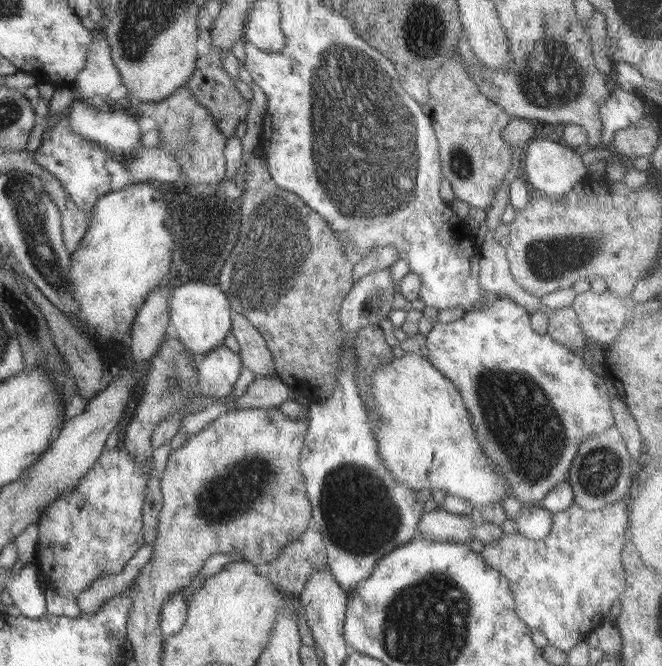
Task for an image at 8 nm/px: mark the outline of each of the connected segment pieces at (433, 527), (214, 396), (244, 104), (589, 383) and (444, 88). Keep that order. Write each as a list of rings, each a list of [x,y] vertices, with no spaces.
[[[435,509],[421,514],[418,526],[418,537],[424,540],[438,540],[438,542],[470,544],[474,539],[472,528],[481,520],[478,514],[466,517],[457,516],[444,510]]]
[[[225,344],[195,359],[199,392],[215,401],[232,394],[242,370],[242,358]]]
[[[212,40],[212,46],[209,52],[201,57],[198,56],[193,75],[188,82],[184,84],[184,87],[188,87],[188,89],[192,90],[192,93],[196,95],[198,103],[210,110],[214,121],[216,121],[216,125],[218,125],[220,131],[224,133],[226,142],[235,136],[234,134],[238,124],[245,120],[244,118],[246,118],[246,114],[248,114],[250,110],[250,103],[248,103],[246,98],[242,97],[242,93],[236,89],[233,78],[231,78],[224,70],[224,67],[222,67],[223,52],[228,51],[230,50],[224,50],[222,46],[216,46],[214,40]]]
[[[496,297],[490,307],[466,311],[456,321],[442,323],[436,319],[432,329],[425,337],[430,364],[433,364],[439,372],[446,375],[459,389],[482,451],[487,455],[487,458],[495,462],[499,473],[506,478],[512,495],[528,507],[539,505],[549,490],[552,490],[556,484],[568,480],[568,472],[570,472],[570,467],[578,455],[582,442],[585,442],[589,437],[603,433],[614,425],[614,416],[609,404],[609,392],[606,382],[603,380],[604,377],[597,376],[592,372],[590,363],[585,356],[576,355],[574,350],[566,348],[562,343],[557,343],[548,333],[543,335],[536,333],[530,326],[530,317],[529,312],[522,307],[522,302],[516,303],[510,297]]]
[[[460,54],[450,57],[450,61],[434,71],[428,90],[432,99],[432,122],[440,142],[438,152],[443,178],[450,181],[456,199],[488,212],[495,191],[512,167],[512,150],[500,135],[512,117],[482,94],[468,75]]]

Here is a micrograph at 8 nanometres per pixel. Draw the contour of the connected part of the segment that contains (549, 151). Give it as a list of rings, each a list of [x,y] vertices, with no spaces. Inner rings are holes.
[[[555,136],[536,138],[526,148],[525,167],[522,171],[531,189],[540,190],[550,198],[568,193],[576,184],[588,176],[588,166],[582,160],[582,150],[567,147]]]

